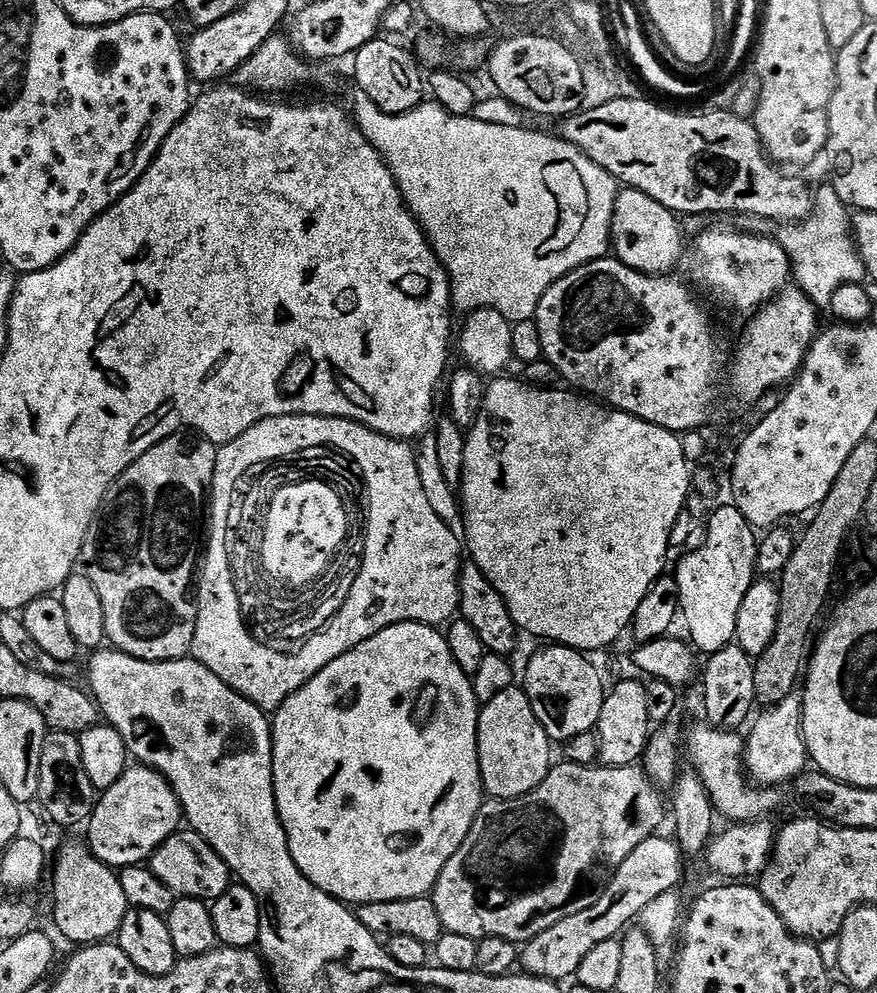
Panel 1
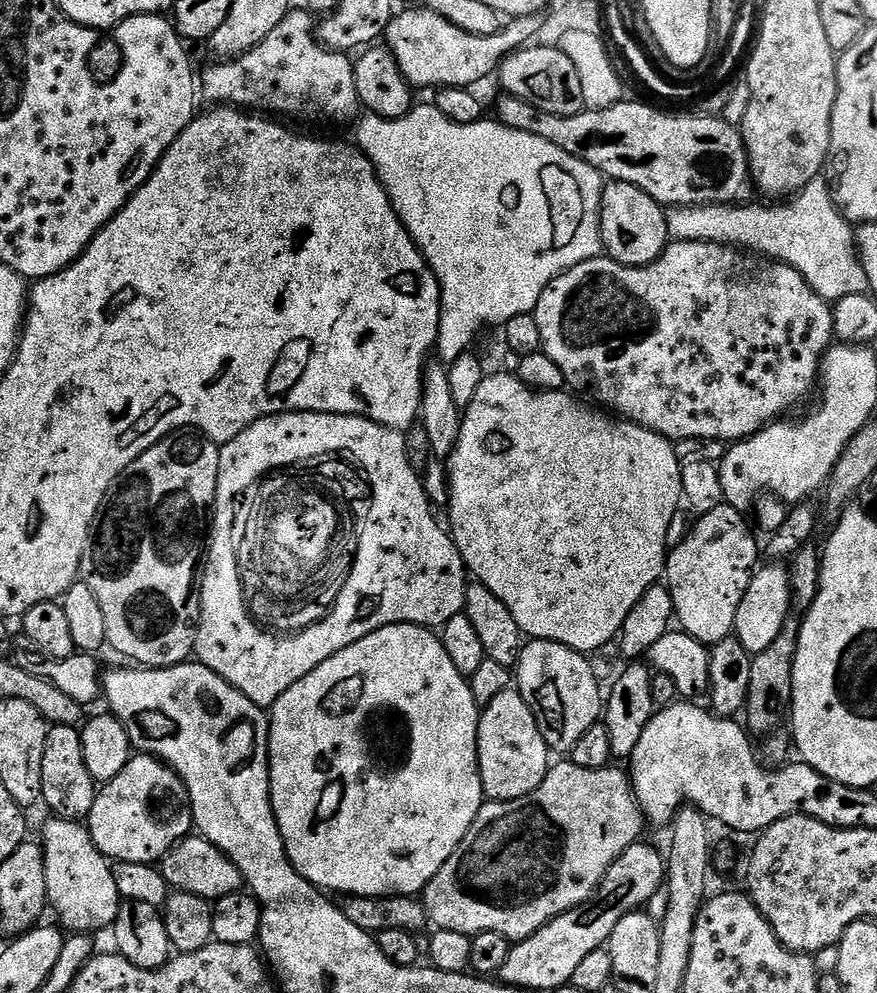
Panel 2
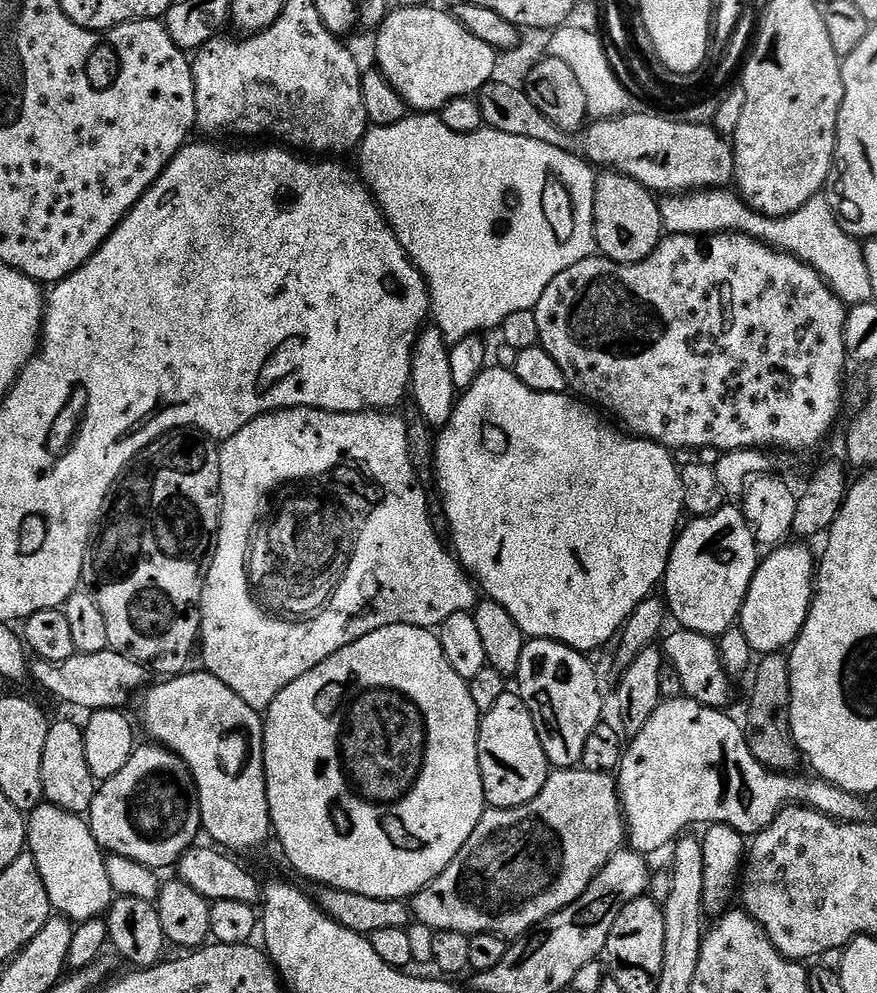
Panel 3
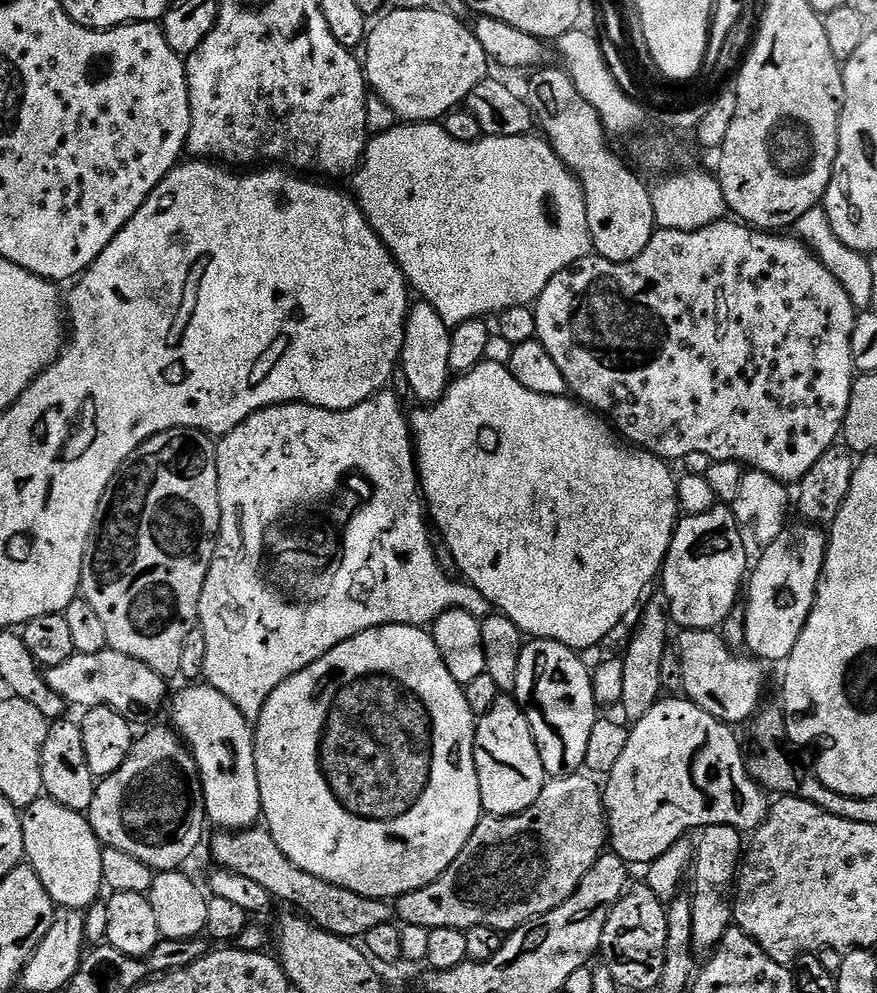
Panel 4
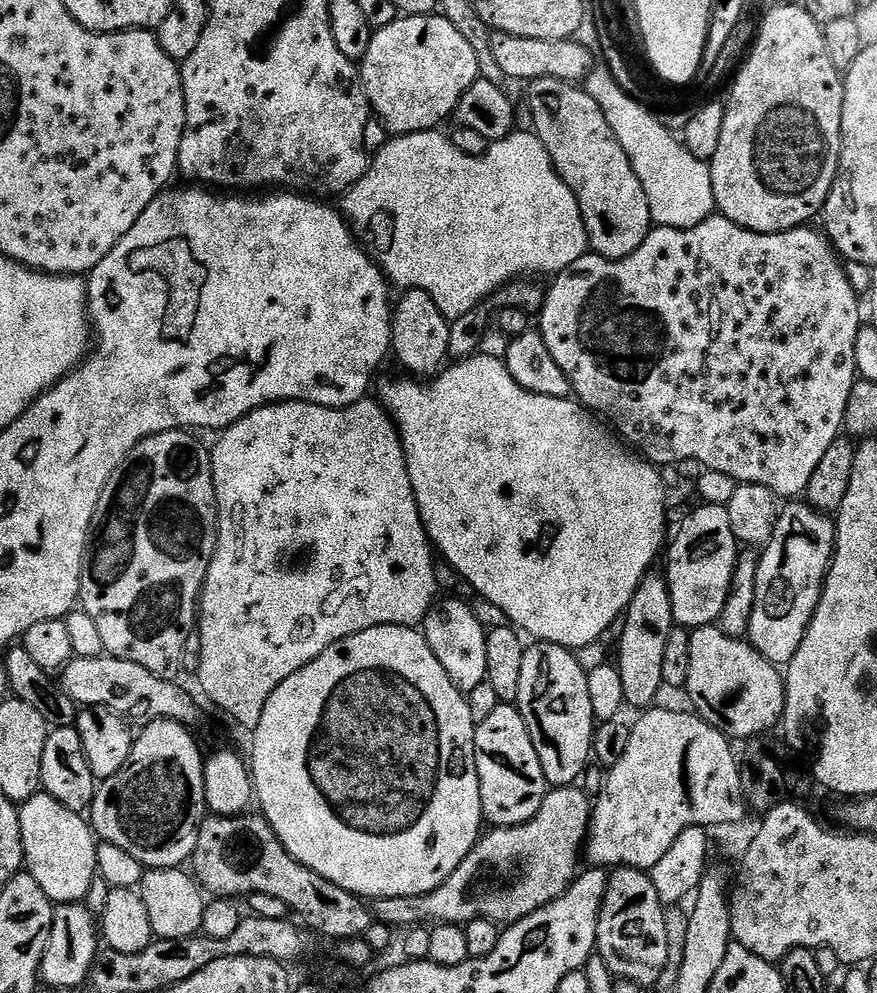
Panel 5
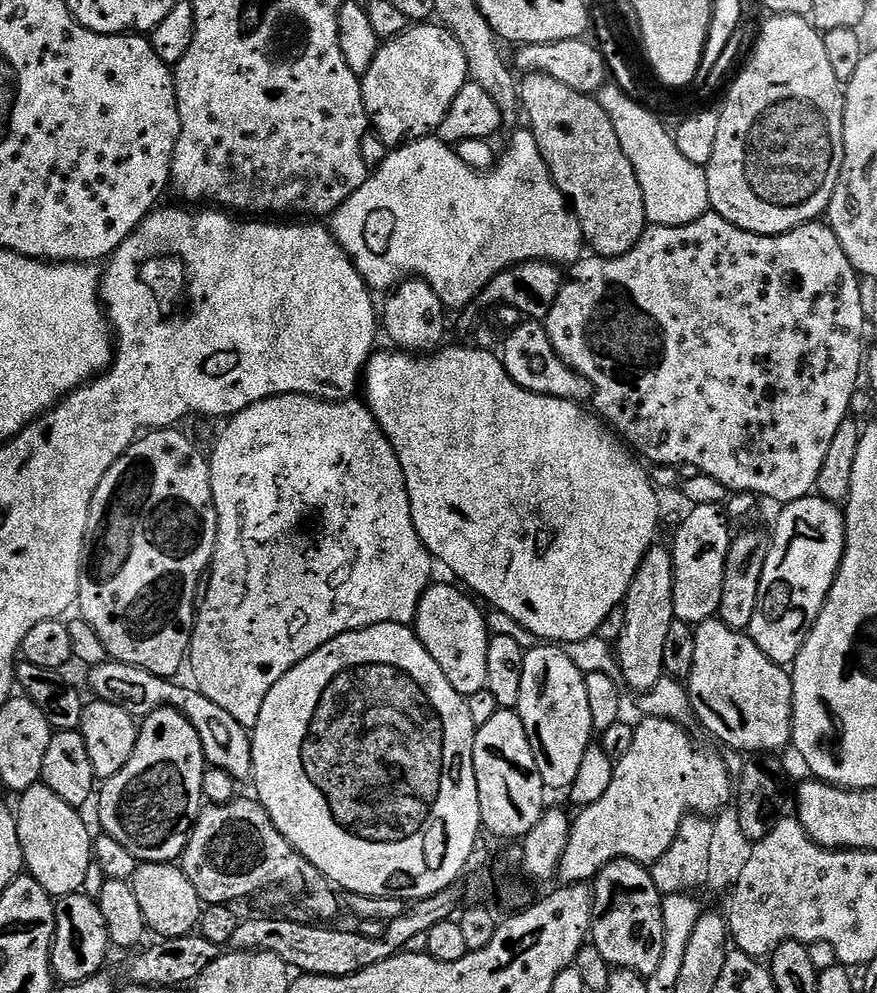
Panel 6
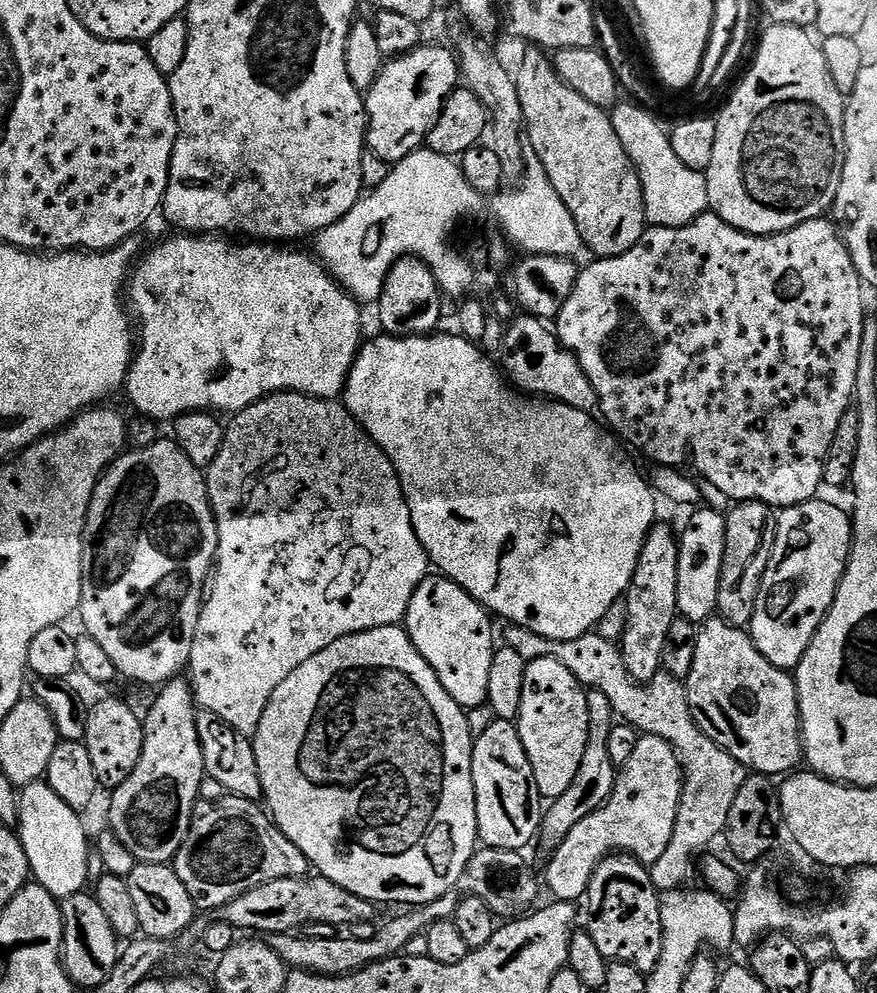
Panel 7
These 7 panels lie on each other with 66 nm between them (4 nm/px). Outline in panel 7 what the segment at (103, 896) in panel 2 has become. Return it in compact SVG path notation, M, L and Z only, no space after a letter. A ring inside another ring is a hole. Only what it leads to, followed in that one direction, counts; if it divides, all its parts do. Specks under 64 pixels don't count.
M46 782L27 784L19 789L20 818L18 835L26 850L31 879L52 896L63 898L85 891L87 878L87 850L90 836L84 829L81 813L76 812Z

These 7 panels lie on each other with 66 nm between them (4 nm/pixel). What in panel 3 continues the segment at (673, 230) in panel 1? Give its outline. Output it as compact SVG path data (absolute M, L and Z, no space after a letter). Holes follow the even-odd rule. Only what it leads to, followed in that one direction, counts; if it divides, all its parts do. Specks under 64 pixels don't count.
M608 170L603 175L597 179L594 194L596 247L616 264L642 262L658 247L665 235L657 197L637 180L631 180L620 172Z

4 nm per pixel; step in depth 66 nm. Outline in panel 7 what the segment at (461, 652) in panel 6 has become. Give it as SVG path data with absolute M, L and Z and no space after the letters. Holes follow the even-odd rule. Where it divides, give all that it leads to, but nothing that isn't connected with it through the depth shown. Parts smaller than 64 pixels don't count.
M430 574L420 583L418 590L414 590L410 606L404 615L403 627L410 642L414 642L418 654L422 654L426 662L430 662L434 674L438 674L438 682L442 682L450 698L454 698L454 702L458 702L465 710L482 706L488 698L486 686L490 683L490 662L498 647L497 641L492 641L491 619L493 617L488 609L482 607L466 590L462 590L462 586L443 574Z

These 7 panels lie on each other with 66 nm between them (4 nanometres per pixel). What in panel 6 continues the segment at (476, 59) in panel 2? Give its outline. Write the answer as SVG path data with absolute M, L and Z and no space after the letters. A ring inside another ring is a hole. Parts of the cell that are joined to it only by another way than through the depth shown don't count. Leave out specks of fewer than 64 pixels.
M431 24L413 25L383 43L370 70L363 73L364 108L373 131L387 147L423 139L437 131L454 98L468 82L468 59L461 44L449 29Z

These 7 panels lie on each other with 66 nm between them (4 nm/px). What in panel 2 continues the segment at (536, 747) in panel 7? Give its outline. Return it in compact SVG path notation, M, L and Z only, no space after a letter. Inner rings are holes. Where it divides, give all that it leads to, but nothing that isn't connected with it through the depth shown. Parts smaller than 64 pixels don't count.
M529 639L520 655L520 663L514 669L514 680L518 685L519 694L526 702L526 706L530 706L538 722L538 730L542 730L542 738L553 753L571 754L578 738L582 738L582 734L586 734L586 730L590 730L590 726L594 726L601 719L602 692L600 696L600 684L596 681L596 672L588 660L591 659L587 655L576 652L564 644Z

